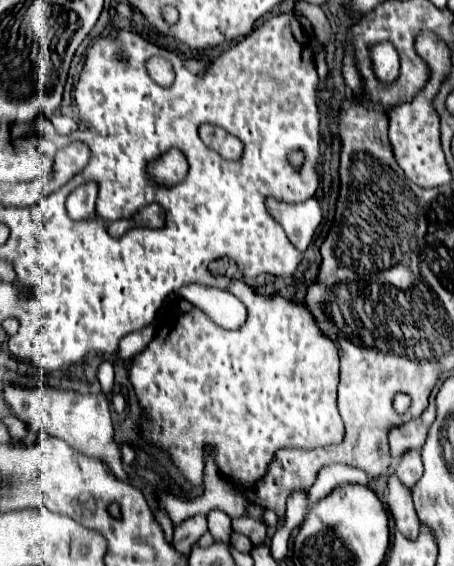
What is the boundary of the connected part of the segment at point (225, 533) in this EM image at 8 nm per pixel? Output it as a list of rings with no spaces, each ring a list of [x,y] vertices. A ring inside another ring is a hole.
[[[214,509],[207,515],[208,530],[215,541],[229,542],[232,533],[231,519],[221,510]]]

